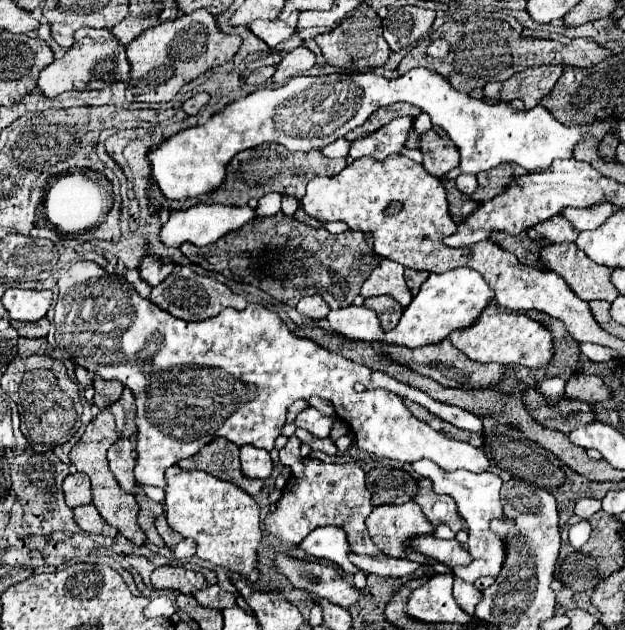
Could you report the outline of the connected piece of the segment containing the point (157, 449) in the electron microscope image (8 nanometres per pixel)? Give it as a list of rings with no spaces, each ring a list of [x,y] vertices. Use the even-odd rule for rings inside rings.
[[[137,291],[131,293],[131,325],[123,329],[119,335],[119,341],[115,343],[115,357],[117,365],[91,365],[91,373],[97,373],[105,379],[117,379],[125,387],[129,387],[135,395],[135,407],[137,407],[137,461],[135,461],[135,479],[139,485],[155,485],[163,487],[163,475],[165,469],[175,465],[181,459],[187,459],[195,455],[203,445],[207,445],[211,439],[225,437],[227,441],[235,443],[237,447],[253,445],[263,447],[267,451],[275,449],[275,439],[281,435],[285,413],[291,403],[298,399],[309,399],[313,395],[323,397],[331,401],[335,407],[335,413],[339,419],[349,423],[351,431],[355,433],[355,443],[359,449],[373,453],[377,457],[387,457],[401,463],[413,463],[413,471],[417,471],[421,477],[431,479],[433,489],[437,493],[445,493],[453,497],[457,503],[457,513],[465,519],[469,529],[469,553],[473,561],[465,567],[455,567],[455,577],[463,581],[475,581],[479,577],[497,577],[503,561],[505,561],[505,541],[503,537],[495,535],[489,529],[489,523],[493,519],[507,519],[503,515],[503,505],[499,499],[501,491],[501,477],[495,473],[489,473],[489,461],[483,453],[483,449],[473,447],[463,441],[455,441],[445,437],[443,433],[431,429],[427,423],[419,421],[411,415],[411,411],[405,407],[403,399],[411,399],[419,403],[421,407],[427,407],[433,415],[441,417],[443,421],[475,431],[475,415],[467,413],[461,407],[439,403],[427,393],[413,389],[405,383],[393,381],[389,375],[381,371],[373,371],[367,367],[361,367],[353,361],[343,361],[343,357],[325,351],[323,347],[315,345],[309,339],[295,337],[287,325],[277,317],[277,313],[265,309],[263,305],[251,303],[243,311],[235,309],[223,309],[217,317],[199,321],[199,323],[185,323],[183,319],[167,315],[163,309],[159,309],[149,299],[143,299]],[[363,383],[365,390],[357,393],[354,386]]]

